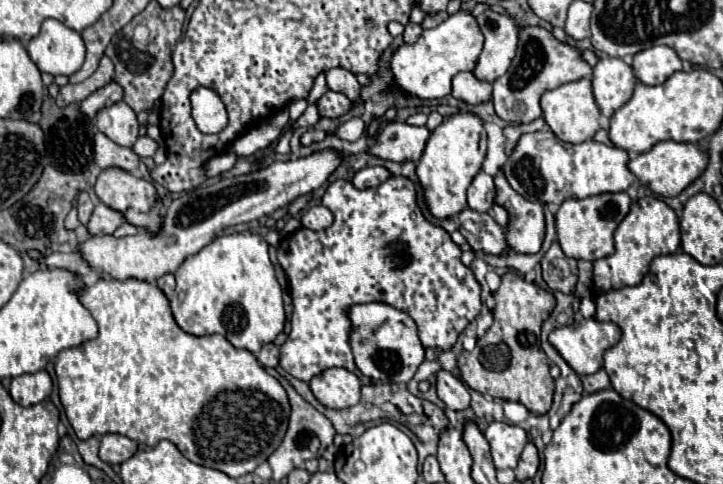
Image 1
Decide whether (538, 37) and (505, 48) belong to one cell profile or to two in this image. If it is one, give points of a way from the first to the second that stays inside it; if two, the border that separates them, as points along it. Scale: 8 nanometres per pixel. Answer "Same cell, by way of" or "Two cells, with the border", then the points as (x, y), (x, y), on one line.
Two cells, with the border (492, 83), (507, 72), (513, 58), (516, 56), (519, 41), (518, 25)

